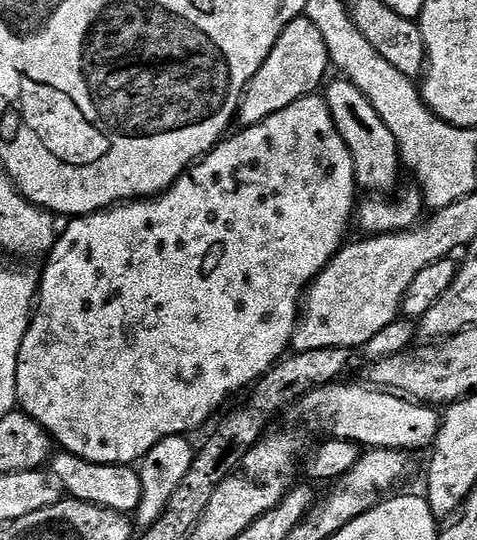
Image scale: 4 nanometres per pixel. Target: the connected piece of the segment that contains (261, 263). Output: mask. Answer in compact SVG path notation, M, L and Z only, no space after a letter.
M312 95L297 99L297 103L289 103L285 111L277 111L269 115L261 123L248 125L238 130L240 133L232 132L230 136L219 142L211 152L199 158L188 172L183 173L167 188L164 193L158 194L154 199L136 199L126 203L120 203L109 209L101 209L98 213L91 213L87 217L76 217L68 220L67 225L62 226L61 232L56 236L55 246L46 254L47 266L43 269L43 278L40 276L37 281L37 304L31 314L31 325L27 329L25 339L21 343L21 351L17 359L17 395L19 396L17 405L22 412L27 413L41 428L51 436L52 442L60 450L73 454L74 457L82 457L85 461L92 461L98 465L130 465L134 466L148 451L161 439L166 437L182 437L191 435L194 429L199 429L223 404L227 397L234 395L238 389L246 390L254 386L263 374L268 373L272 365L280 360L288 352L291 344L291 335L295 330L295 321L299 317L301 302L308 285L315 280L319 272L339 253L345 242L348 240L347 227L352 225L353 216L357 211L357 186L355 183L355 172L353 171L353 161L349 155L347 144L337 131L328 113L327 102L322 96Z

